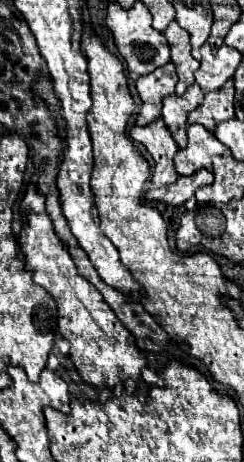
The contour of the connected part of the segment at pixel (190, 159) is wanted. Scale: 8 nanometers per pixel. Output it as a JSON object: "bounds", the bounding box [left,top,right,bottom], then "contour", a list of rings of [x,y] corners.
{"bounds":[175,124,227,176],"contour":[[[191,124],[187,128],[189,144],[175,154],[175,170],[179,176],[191,176],[193,172],[207,168],[211,170],[211,158],[217,154],[227,154],[227,146],[223,146],[213,132],[199,124]]]}

